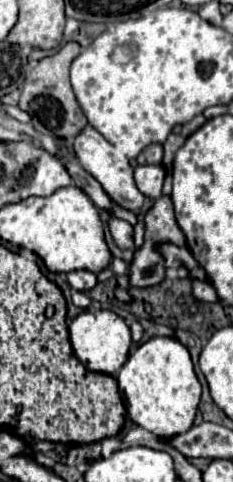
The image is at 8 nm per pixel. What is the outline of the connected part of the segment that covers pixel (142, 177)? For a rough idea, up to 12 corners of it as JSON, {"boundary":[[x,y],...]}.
{"boundary":[[161,165],[135,169],[137,189],[149,199],[161,197]]}

